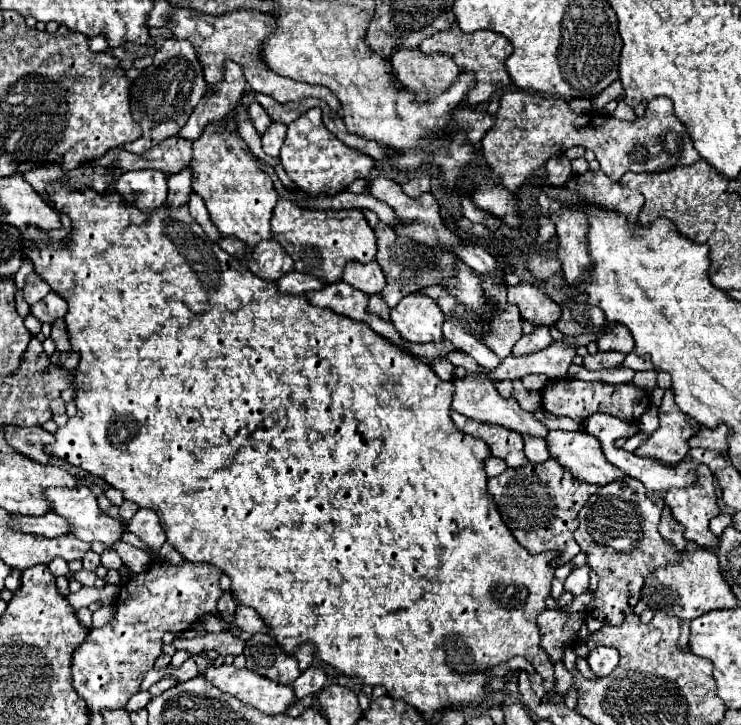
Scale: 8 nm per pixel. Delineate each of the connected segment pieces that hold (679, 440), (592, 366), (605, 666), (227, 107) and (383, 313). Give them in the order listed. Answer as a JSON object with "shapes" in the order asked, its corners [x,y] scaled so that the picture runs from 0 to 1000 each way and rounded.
{"shapes":[[[[897,538],[895,557],[889,560],[889,590],[857,621],[857,626],[897,640],[916,640],[930,623],[927,607],[941,593],[943,585],[935,577],[924,577],[914,563],[908,538]]],[[[806,486],[806,488],[792,488],[787,497],[787,505],[792,510],[814,510],[814,508],[835,505],[841,497],[843,497],[843,488],[838,486]]],[[[806,891],[792,905],[792,913],[795,913],[795,921],[803,927],[803,932],[814,935],[814,932],[822,932],[835,916],[835,899],[830,894]]],[[[304,83],[301,97],[304,97],[301,110],[287,119],[279,119],[279,127],[277,127],[271,143],[266,143],[266,149],[255,160],[255,166],[247,174],[242,188],[252,190],[252,193],[263,193],[266,188],[271,188],[271,182],[282,171],[282,166],[298,166],[320,146],[320,141],[325,138],[328,124],[331,124],[328,97],[320,88],[314,88],[312,83]]],[[[503,406],[501,411],[498,411],[498,428],[503,430],[503,433],[509,433],[511,439],[517,439],[517,441],[525,441],[525,422],[520,422],[520,417],[514,414],[514,408],[509,408],[509,406]]]]}

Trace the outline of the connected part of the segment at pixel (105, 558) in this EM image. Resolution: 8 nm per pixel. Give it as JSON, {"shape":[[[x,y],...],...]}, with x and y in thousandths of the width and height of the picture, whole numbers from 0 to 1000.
{"shape":[[[142,756],[142,761],[136,764],[136,778],[139,778],[142,783],[155,783],[155,786],[161,786],[161,783],[166,781],[161,764],[158,764],[152,756]]]}

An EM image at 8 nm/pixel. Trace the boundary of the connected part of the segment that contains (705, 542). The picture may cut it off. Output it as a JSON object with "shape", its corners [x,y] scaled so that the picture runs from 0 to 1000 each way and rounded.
{"shape":[[[943,643],[941,654],[943,654],[943,659],[941,659],[938,670],[930,670],[930,673],[906,673],[903,679],[895,681],[895,690],[906,701],[908,714],[924,726],[924,745],[927,748],[938,748],[941,753],[965,759],[968,748],[970,748],[970,739],[965,739],[957,731],[957,717],[970,709],[968,679],[965,679],[965,659],[962,659],[962,651],[954,643]]]}

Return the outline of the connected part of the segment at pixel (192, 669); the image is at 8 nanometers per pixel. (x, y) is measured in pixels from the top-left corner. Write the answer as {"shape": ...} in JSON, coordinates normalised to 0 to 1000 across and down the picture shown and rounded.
{"shape":[[[255,908],[252,913],[247,913],[247,919],[239,921],[239,924],[233,924],[231,919],[225,919],[225,921],[220,921],[220,924],[223,924],[223,932],[239,932],[242,941],[250,941],[250,938],[255,938],[255,935],[263,935],[263,932],[269,930],[266,916],[263,916],[260,908]]]}

